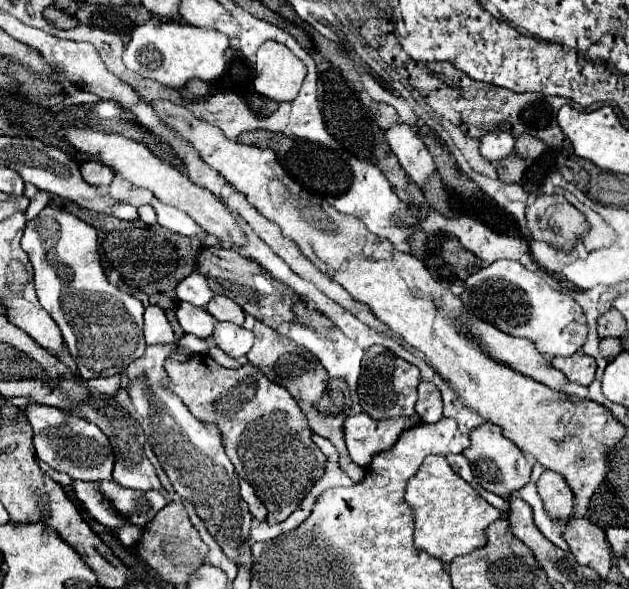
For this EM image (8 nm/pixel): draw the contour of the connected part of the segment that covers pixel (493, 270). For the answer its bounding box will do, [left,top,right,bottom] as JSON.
[461,260,587,356]

